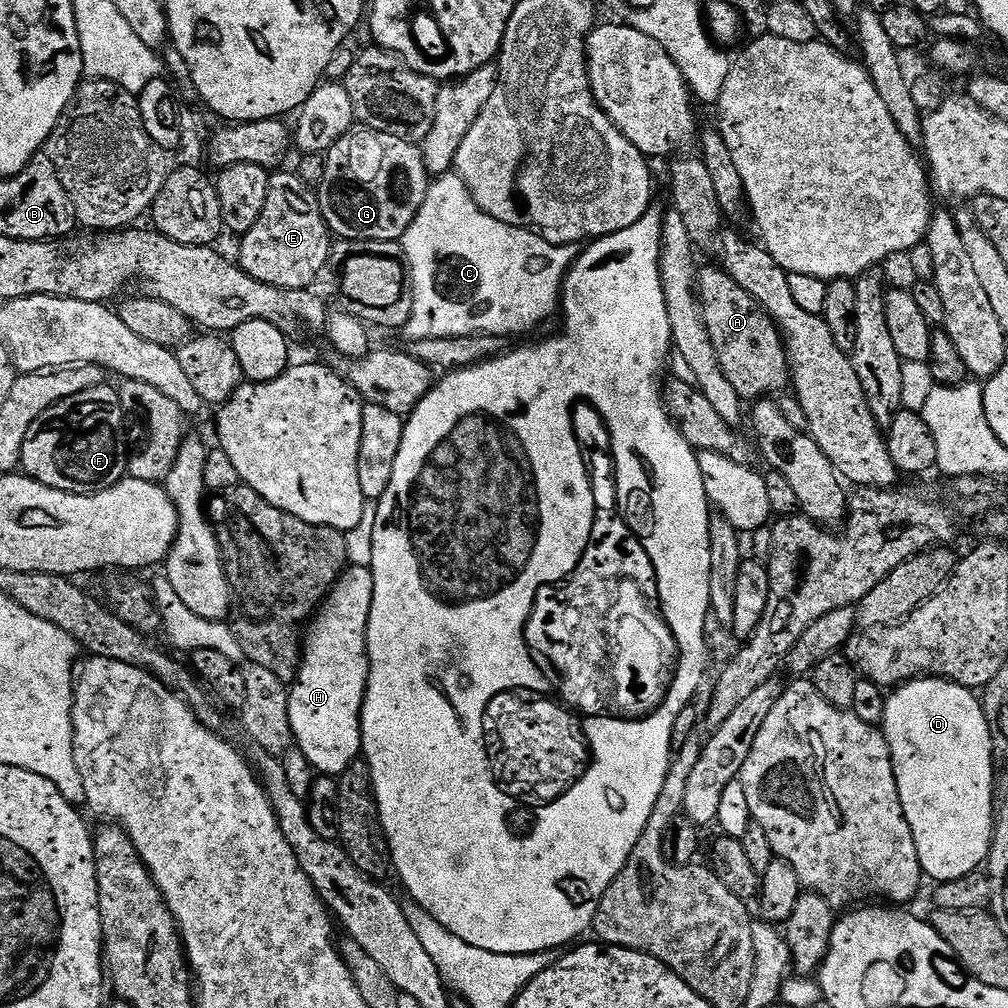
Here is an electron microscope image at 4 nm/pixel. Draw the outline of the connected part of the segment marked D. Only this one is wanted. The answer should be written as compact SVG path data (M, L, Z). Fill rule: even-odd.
M909 680L888 696L882 731L890 746L894 778L898 782L906 822L910 822L914 834L921 873L941 884L954 878L966 878L966 874L977 871L987 861L992 845L994 793L997 791L996 768L992 765L992 735L981 697L973 689L958 686L953 680Z

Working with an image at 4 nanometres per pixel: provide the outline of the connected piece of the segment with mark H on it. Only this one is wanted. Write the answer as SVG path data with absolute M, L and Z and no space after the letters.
M349 566L336 579L328 597L320 605L314 619L307 625L302 640L300 671L290 685L290 726L295 747L306 754L317 773L339 777L362 752L360 715L368 689L368 623L374 602L374 578L371 568Z

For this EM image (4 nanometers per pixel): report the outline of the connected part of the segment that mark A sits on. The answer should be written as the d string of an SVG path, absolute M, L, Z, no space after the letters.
M720 266L701 267L697 271L696 295L700 297L706 330L717 351L722 372L744 402L755 402L769 394L779 393L784 390L779 388L787 384L789 387L788 349L779 325L772 320L767 309L746 294L746 290L742 290L742 286L738 286L738 282L734 282L734 278L730 278Z

